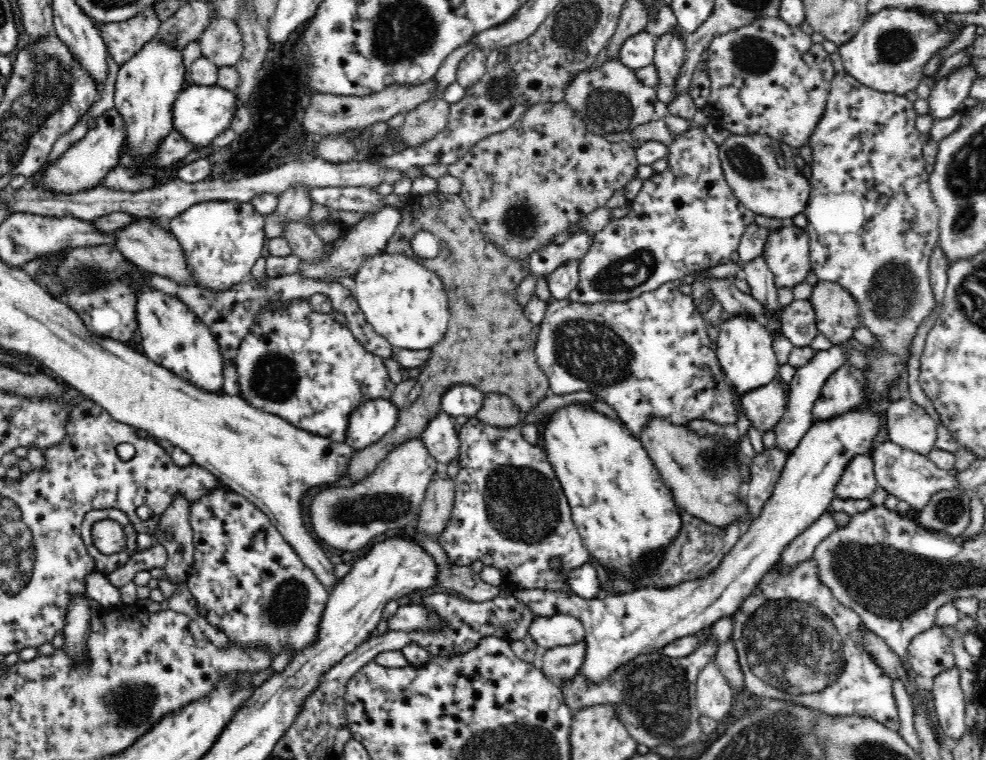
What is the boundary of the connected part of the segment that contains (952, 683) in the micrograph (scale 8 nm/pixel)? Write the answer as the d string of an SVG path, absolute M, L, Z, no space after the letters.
M958 667L954 670L945 670L930 681L940 725L944 729L946 738L955 742L967 732L967 725L964 723L965 705L964 693L960 687L960 672Z

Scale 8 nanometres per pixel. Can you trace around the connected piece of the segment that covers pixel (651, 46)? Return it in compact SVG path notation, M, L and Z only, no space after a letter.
M645 30L635 35L630 40L626 40L620 50L620 61L632 70L652 64L658 42L656 35Z

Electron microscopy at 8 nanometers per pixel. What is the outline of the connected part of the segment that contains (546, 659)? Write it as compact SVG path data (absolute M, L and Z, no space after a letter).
M584 640L567 647L556 647L547 649L542 658L542 671L544 677L548 677L562 686L569 681L580 666L584 656Z

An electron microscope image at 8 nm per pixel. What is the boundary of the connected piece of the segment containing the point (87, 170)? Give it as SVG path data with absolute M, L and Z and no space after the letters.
M116 109L106 110L97 118L97 125L78 141L72 143L57 159L48 161L36 174L28 178L26 188L45 192L75 195L98 188L108 172L120 166L119 158L124 143L124 121Z

